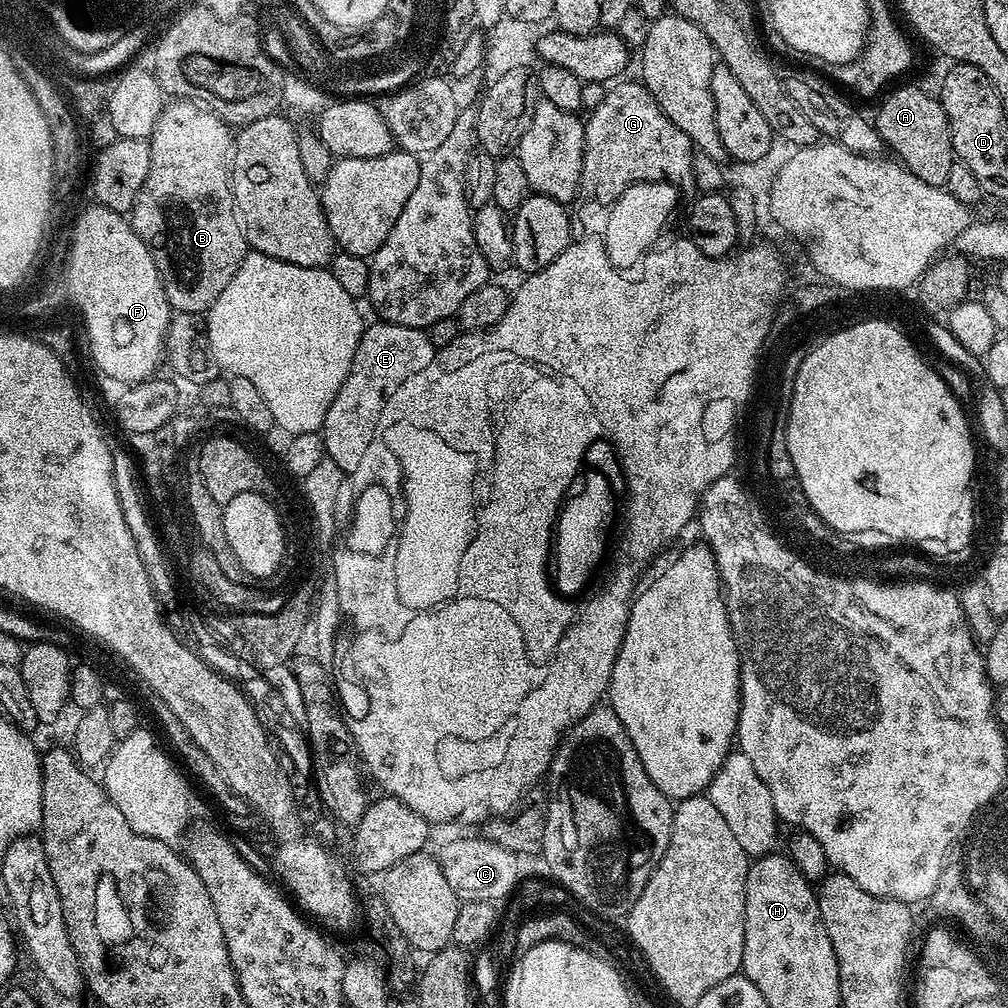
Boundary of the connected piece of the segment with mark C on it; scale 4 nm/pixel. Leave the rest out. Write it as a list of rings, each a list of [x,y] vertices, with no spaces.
[[[464,836],[461,840],[452,840],[438,852],[442,874],[446,874],[446,883],[461,902],[467,900],[499,902],[500,899],[503,901],[515,892],[522,880],[521,857],[494,842],[476,836]]]

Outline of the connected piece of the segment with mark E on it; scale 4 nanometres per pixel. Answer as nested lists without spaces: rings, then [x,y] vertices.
[[[387,322],[369,323],[358,342],[358,350],[354,350],[354,362],[350,366],[350,374],[346,374],[346,382],[342,382],[342,390],[330,402],[330,410],[326,410],[326,418],[322,435],[326,456],[334,460],[345,474],[355,474],[358,465],[365,456],[365,447],[378,426],[378,413],[381,403],[388,399],[418,370],[430,366],[437,349],[433,348],[427,331],[422,328],[398,326]]]

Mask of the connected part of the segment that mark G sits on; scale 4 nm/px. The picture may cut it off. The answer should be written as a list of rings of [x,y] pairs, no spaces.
[[[624,82],[613,83],[605,91],[601,104],[591,109],[584,120],[584,157],[580,175],[583,195],[596,192],[601,199],[619,199],[640,181],[651,180],[672,184],[680,194],[695,193],[696,183],[692,173],[694,149],[690,138],[686,138],[686,134],[682,134],[682,130],[678,130],[678,126],[674,126],[674,122],[670,122],[670,118],[666,118],[666,114],[662,114],[658,102],[643,83],[620,83]]]

